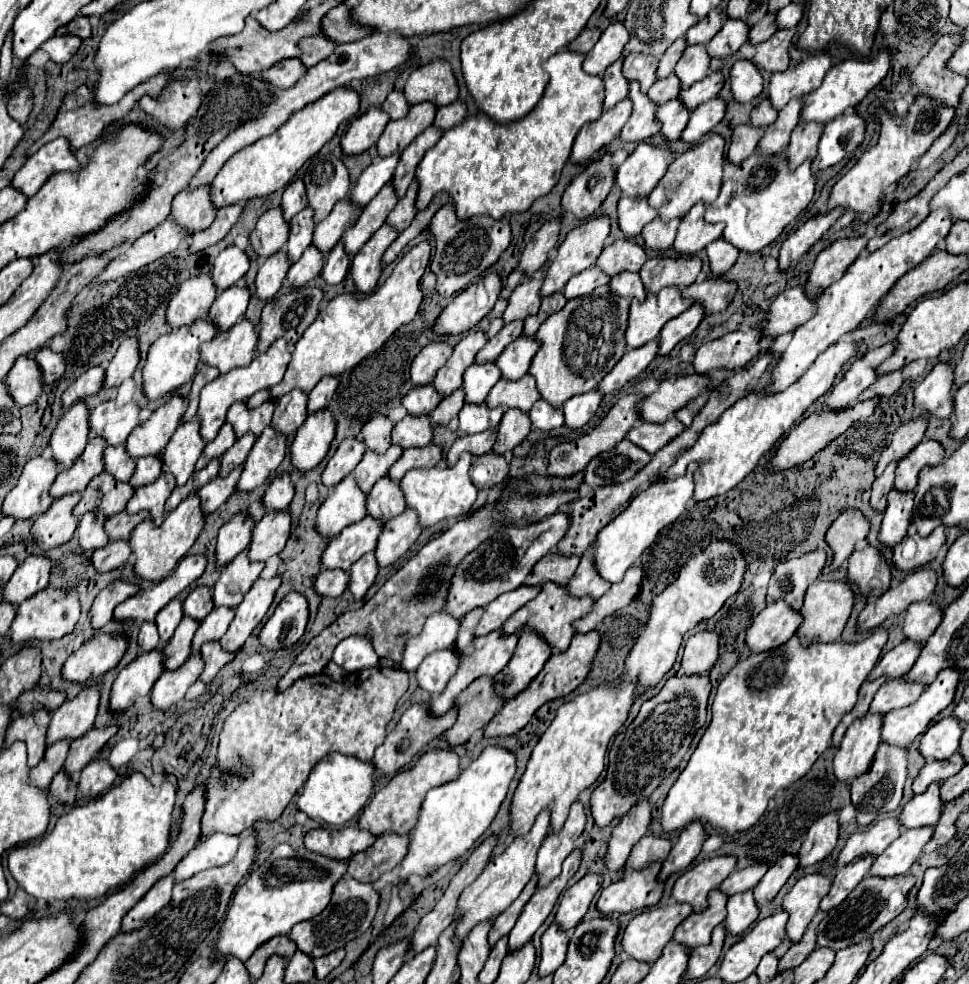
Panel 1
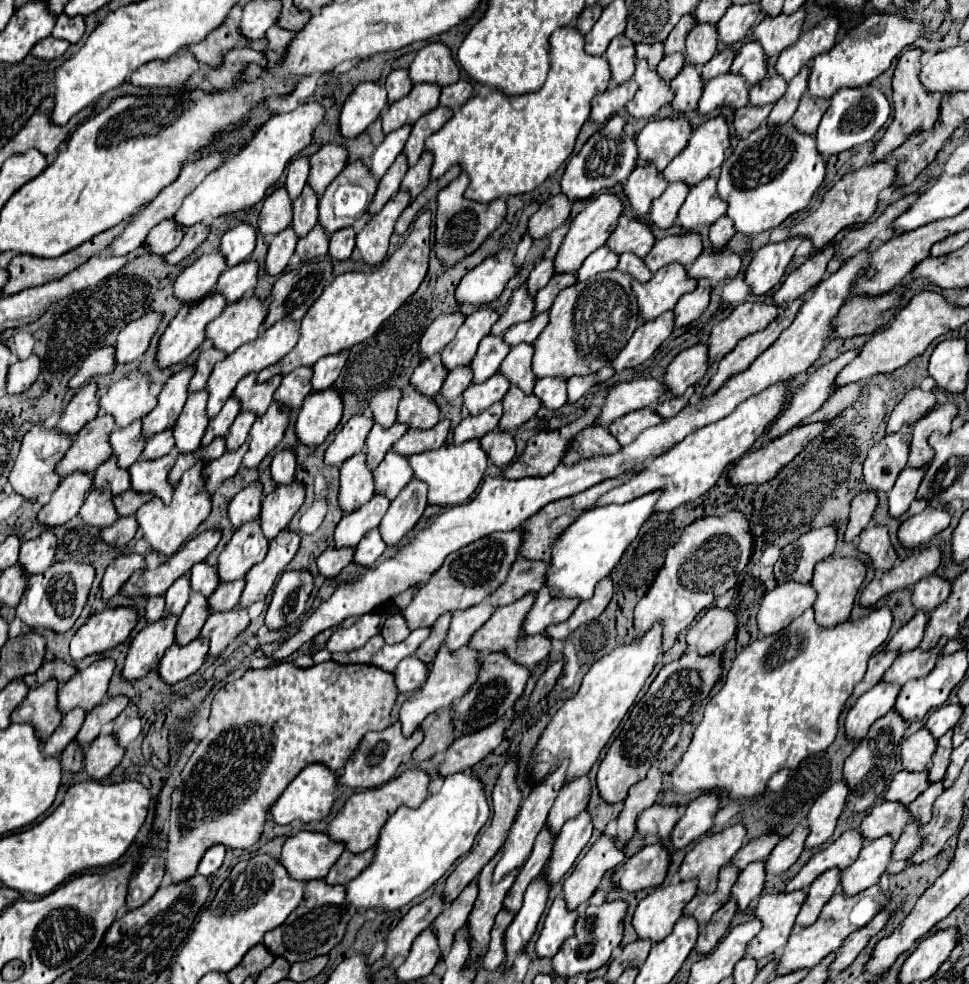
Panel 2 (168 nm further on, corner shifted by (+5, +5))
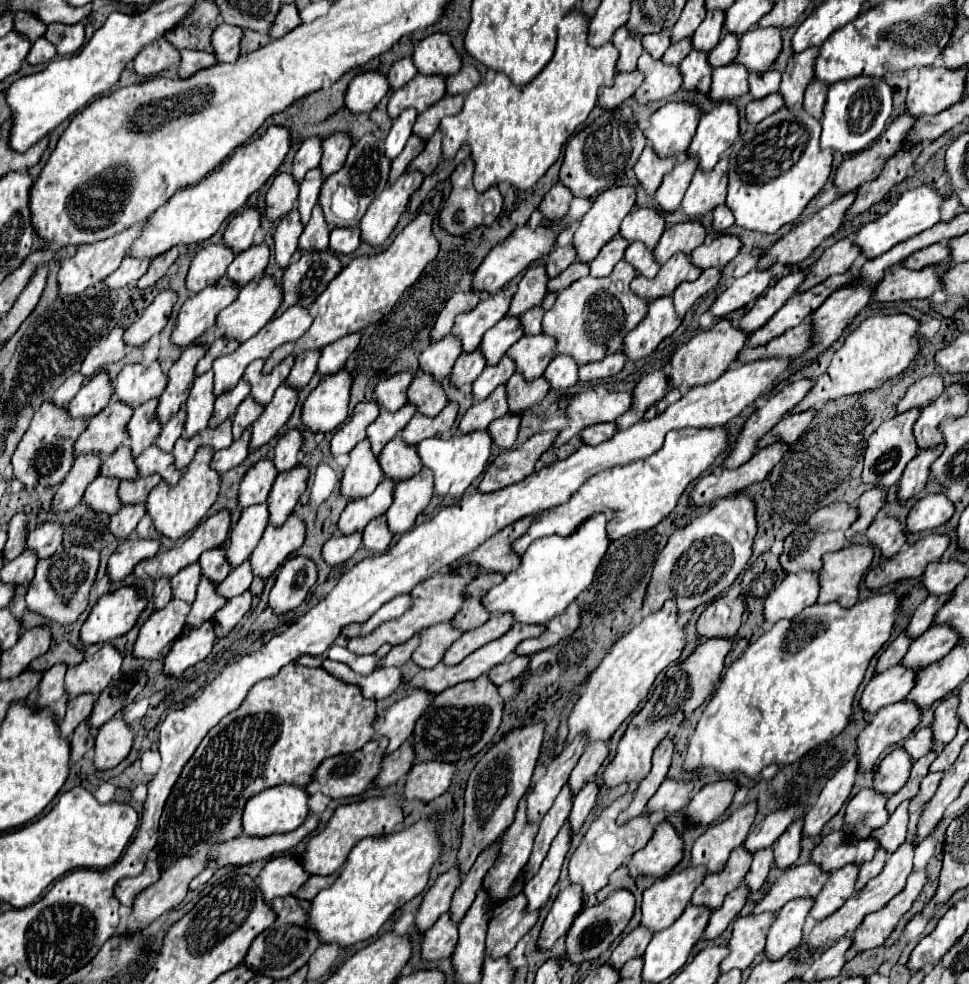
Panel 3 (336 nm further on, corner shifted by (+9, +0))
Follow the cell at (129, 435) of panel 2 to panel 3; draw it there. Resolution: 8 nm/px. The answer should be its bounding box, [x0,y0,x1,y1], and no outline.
[127,400,161,458]

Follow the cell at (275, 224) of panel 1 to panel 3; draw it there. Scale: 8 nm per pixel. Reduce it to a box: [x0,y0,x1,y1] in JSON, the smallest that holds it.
[265,172,299,222]

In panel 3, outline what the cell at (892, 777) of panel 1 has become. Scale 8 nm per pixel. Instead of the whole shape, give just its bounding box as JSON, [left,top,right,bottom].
[857,702,919,774]

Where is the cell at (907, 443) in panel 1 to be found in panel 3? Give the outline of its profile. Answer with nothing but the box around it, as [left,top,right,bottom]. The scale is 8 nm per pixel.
[897,376,945,414]

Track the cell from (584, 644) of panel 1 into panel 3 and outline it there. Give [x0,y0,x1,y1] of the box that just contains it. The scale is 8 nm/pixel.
[405,762,457,800]

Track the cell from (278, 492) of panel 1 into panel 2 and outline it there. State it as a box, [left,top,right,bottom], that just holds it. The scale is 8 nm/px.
[271,449,297,483]

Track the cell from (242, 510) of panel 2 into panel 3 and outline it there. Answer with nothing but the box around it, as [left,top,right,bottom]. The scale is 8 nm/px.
[239,460,277,510]

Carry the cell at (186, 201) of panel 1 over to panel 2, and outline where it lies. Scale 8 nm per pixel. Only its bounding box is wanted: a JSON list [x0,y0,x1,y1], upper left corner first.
[145,221,183,255]

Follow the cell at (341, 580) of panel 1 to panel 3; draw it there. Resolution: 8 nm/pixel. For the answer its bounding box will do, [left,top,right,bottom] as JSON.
[323,534,361,568]

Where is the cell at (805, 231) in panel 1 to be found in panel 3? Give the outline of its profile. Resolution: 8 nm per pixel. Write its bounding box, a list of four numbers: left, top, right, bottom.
[711,266,773,316]

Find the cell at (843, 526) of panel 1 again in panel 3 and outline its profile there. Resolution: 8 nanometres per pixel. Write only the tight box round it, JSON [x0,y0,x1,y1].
[851,488,885,532]

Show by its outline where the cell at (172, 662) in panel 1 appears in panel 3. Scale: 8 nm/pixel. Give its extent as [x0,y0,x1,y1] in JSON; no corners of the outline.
[187,578,225,628]

